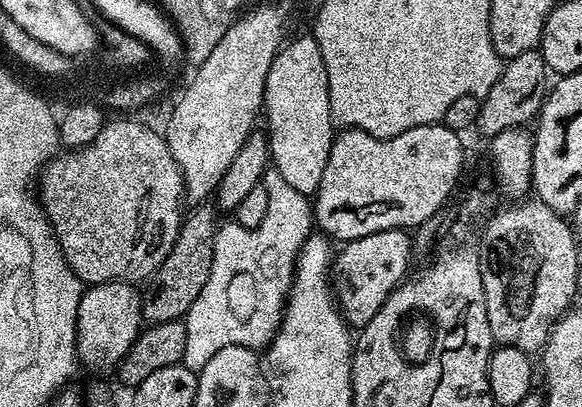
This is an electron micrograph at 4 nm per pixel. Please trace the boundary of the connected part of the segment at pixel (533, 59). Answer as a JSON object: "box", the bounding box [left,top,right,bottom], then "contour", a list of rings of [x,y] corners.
{"box":[475,51,548,138],"contour":[[[539,51],[523,52],[511,57],[501,67],[498,82],[490,86],[490,90],[480,101],[480,113],[476,119],[475,131],[481,132],[485,138],[491,138],[502,134],[503,131],[519,129],[526,125],[524,123],[527,120],[535,121],[546,95],[544,76],[548,75],[548,68],[544,65],[544,58]]]}

